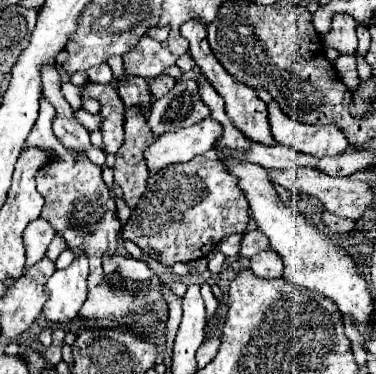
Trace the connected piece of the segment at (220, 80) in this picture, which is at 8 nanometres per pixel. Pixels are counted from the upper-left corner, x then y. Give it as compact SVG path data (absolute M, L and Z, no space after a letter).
M194 20L190 22L184 22L180 32L184 32L184 38L190 42L190 56L194 58L196 66L200 66L200 70L204 72L206 80L214 86L214 90L224 98L226 102L226 114L228 118L236 124L236 128L248 136L248 140L254 140L254 142L260 142L264 146L276 146L276 140L270 132L270 122L268 122L268 110L266 110L266 104L256 96L256 92L236 80L232 80L232 76L228 76L228 72L224 72L224 68L220 68L220 62L216 60L216 56L212 56L212 50L208 46L208 40L206 40L206 28L200 28L200 24L196 24Z

